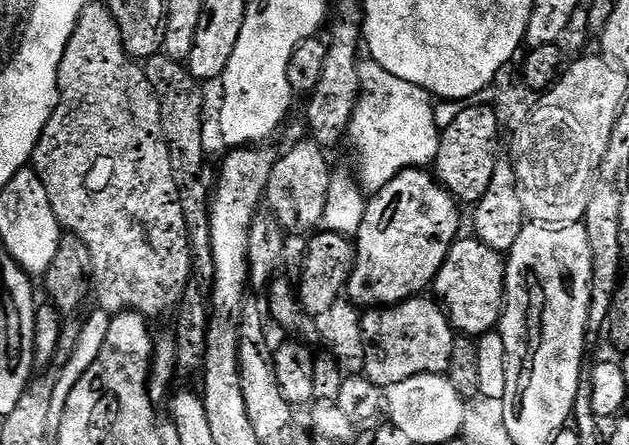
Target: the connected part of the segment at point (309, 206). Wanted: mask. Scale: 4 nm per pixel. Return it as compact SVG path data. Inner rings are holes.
M304 138L276 159L267 183L265 204L281 222L284 232L311 234L322 225L333 175L333 168L327 165L327 156L318 142Z

